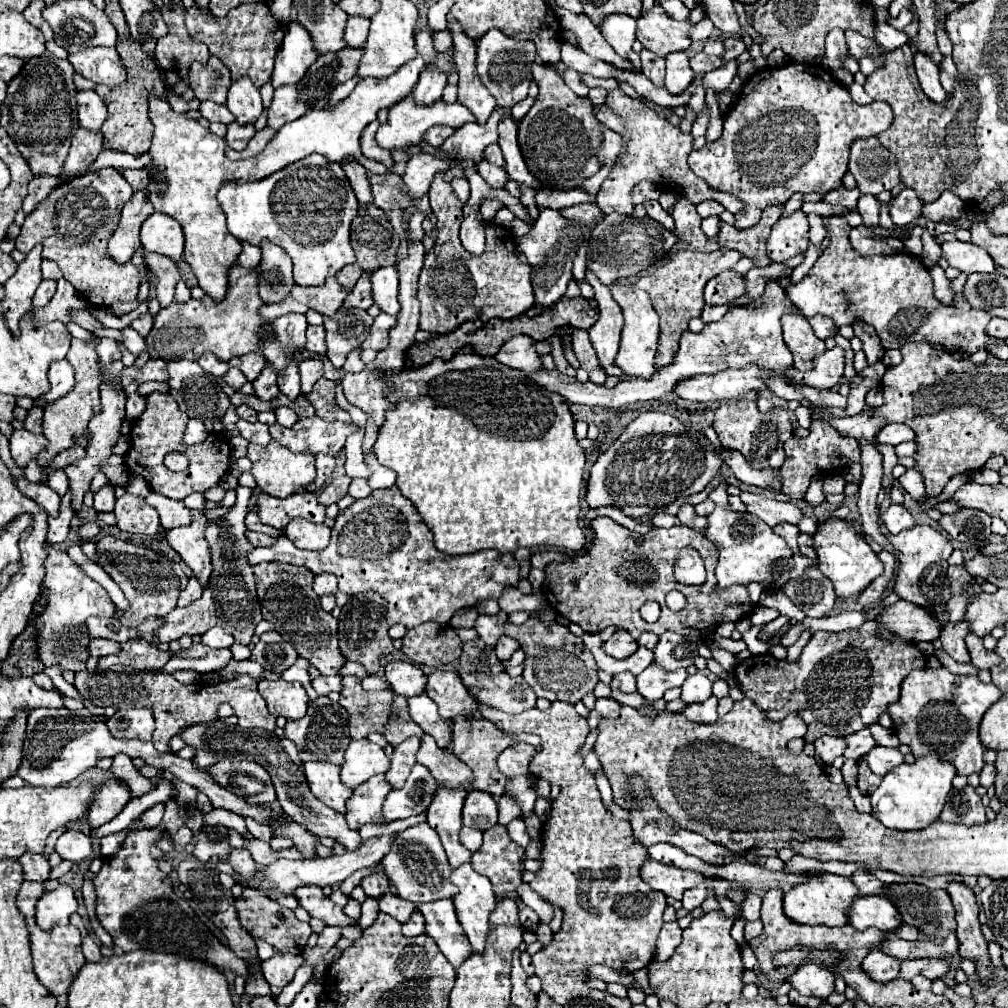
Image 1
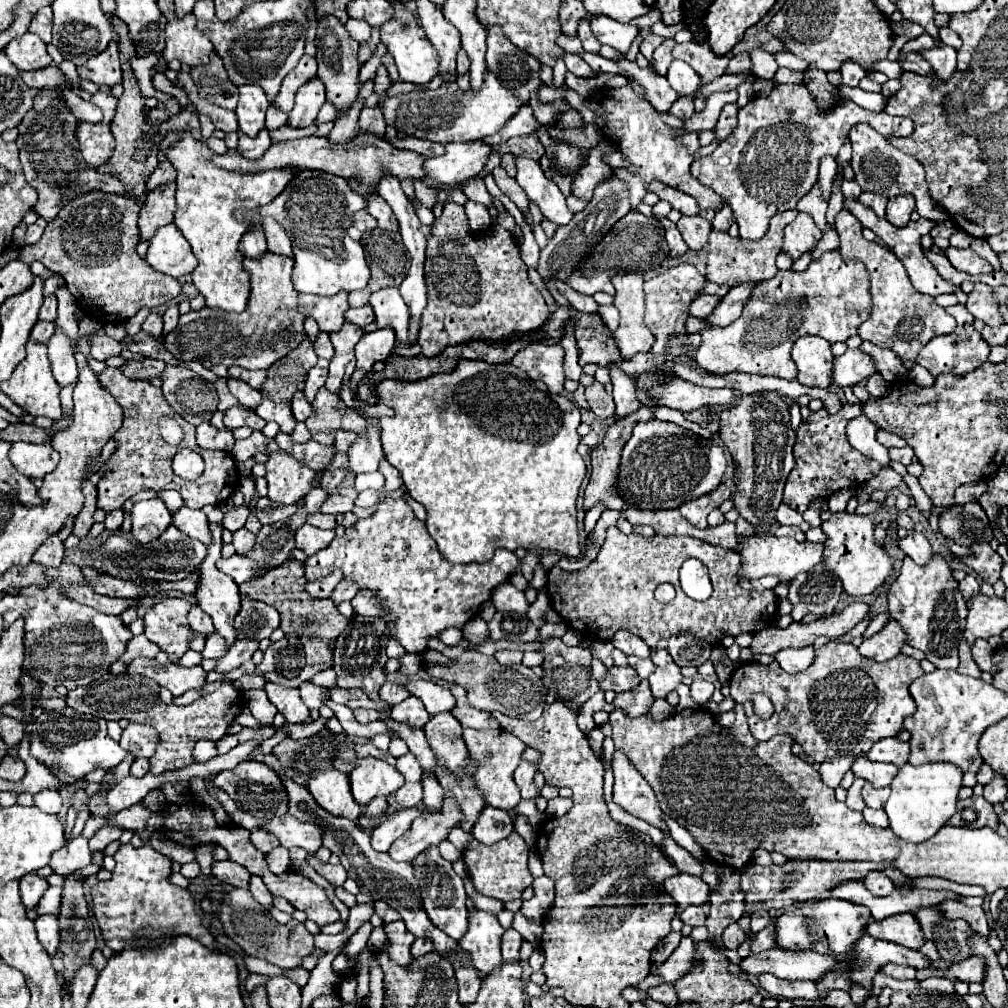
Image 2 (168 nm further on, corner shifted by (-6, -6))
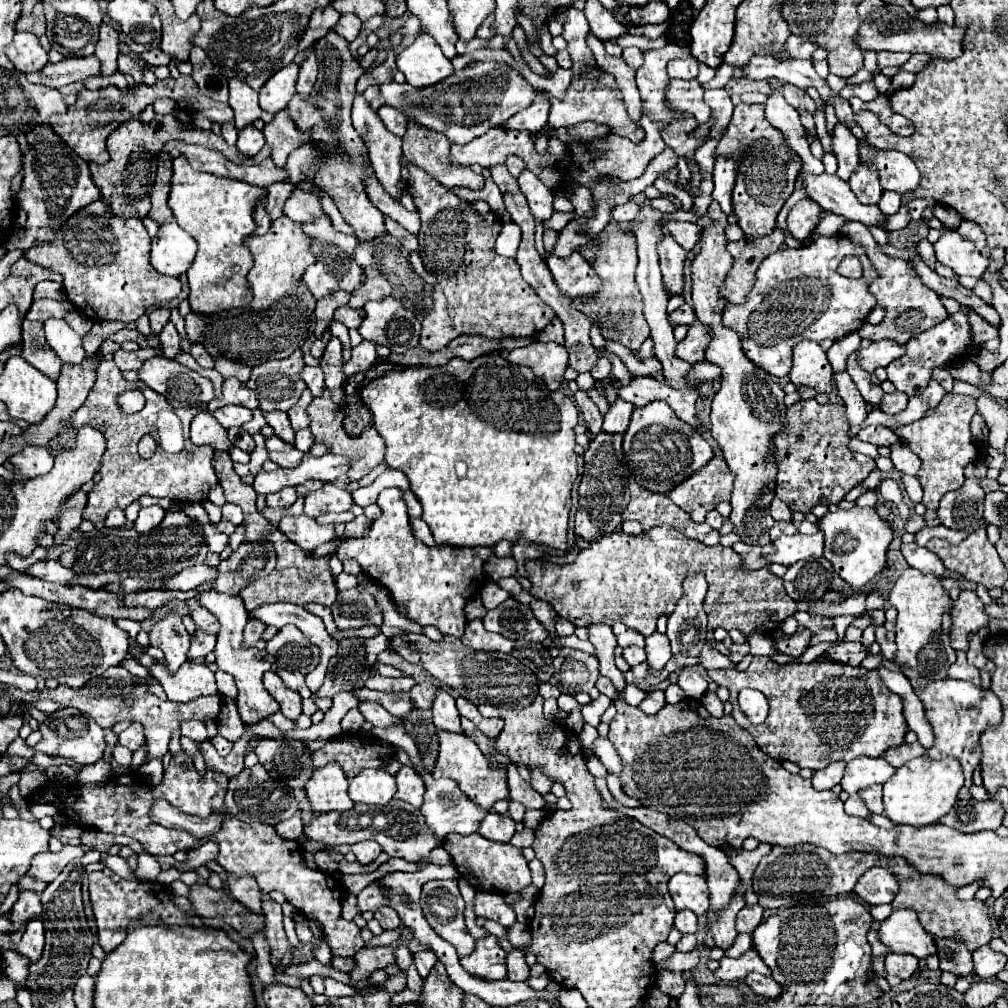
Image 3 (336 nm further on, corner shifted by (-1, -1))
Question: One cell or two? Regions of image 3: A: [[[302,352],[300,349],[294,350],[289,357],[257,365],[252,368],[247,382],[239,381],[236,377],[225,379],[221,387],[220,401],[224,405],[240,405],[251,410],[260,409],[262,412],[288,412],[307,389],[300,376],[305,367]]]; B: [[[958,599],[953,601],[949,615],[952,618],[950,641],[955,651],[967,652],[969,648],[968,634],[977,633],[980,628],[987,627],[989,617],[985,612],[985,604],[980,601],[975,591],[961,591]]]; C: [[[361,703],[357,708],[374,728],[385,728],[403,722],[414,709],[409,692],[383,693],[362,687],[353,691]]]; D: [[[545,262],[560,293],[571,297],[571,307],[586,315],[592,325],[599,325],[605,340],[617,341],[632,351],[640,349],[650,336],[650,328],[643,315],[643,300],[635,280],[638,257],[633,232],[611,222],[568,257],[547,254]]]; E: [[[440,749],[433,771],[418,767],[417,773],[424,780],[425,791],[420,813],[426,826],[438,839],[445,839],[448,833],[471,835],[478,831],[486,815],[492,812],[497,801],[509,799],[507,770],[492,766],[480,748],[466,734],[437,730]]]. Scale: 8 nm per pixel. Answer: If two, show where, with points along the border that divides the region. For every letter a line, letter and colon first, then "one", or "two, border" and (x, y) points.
A: two, border (245, 382), (255, 393), (258, 408)
B: one
C: two, border (361, 702), (366, 699), (378, 702), (386, 710), (403, 719)
D: two, border (575, 252), (579, 252), (591, 264), (600, 280), (600, 287), (596, 292), (572, 298)
E: two, border (431, 772), (435, 778), (451, 778), (467, 796), (483, 808), (488, 808), (491, 811)

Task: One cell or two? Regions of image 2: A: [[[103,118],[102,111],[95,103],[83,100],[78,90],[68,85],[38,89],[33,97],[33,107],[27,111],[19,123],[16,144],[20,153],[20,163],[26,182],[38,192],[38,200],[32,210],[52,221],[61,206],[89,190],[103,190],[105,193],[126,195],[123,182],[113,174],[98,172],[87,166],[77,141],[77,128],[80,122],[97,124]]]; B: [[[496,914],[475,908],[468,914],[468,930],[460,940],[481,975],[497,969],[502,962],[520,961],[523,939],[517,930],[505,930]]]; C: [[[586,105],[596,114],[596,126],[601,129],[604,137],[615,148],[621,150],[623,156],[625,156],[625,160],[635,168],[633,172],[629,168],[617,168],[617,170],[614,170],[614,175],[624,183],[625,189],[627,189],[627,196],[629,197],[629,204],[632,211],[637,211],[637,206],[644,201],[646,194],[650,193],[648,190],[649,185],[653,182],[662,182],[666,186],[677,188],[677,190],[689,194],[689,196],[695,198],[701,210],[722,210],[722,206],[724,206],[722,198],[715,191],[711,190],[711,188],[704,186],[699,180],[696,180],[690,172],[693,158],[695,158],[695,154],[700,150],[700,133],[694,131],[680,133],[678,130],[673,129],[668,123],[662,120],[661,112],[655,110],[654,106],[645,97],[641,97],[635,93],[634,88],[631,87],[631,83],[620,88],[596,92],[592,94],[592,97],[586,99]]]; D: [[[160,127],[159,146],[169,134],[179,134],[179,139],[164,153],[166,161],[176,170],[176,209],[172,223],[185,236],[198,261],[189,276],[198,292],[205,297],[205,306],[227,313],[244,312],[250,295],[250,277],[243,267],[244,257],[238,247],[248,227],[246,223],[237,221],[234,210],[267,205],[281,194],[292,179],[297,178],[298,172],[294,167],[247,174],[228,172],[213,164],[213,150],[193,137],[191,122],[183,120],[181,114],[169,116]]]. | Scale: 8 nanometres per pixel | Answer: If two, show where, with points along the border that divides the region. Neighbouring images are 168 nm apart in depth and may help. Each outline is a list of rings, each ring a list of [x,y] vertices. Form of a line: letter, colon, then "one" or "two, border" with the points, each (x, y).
A: two, border (68, 87), (61, 95), (70, 111), (80, 121)
B: two, border (505, 930), (501, 934), (499, 945), (501, 957), (504, 960)
C: one
D: one

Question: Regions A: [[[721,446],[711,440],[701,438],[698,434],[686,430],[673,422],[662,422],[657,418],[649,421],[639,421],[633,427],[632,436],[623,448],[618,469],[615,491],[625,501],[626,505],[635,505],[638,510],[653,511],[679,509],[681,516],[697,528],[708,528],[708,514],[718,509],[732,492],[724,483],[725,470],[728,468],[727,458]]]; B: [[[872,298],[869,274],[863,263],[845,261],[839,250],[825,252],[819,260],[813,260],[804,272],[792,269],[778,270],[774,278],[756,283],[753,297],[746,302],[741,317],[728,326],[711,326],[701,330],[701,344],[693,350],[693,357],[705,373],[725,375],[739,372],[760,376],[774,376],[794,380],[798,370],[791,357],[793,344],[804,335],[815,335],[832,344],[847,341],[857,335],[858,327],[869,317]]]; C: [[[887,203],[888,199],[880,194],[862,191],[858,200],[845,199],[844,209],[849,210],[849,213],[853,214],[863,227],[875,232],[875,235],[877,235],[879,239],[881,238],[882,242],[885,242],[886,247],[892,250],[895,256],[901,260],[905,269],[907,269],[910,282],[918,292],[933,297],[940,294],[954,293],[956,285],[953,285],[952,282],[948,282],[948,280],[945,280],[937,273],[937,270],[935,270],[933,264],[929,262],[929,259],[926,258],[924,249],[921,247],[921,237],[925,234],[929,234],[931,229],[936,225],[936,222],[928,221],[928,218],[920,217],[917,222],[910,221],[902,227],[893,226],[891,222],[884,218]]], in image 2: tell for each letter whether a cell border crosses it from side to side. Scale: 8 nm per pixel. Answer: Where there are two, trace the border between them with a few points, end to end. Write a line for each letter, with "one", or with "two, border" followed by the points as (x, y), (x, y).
A: two, border (723, 482), (715, 489), (683, 502), (677, 508)
B: one
C: two, border (857, 201), (867, 205), (879, 217), (883, 217)

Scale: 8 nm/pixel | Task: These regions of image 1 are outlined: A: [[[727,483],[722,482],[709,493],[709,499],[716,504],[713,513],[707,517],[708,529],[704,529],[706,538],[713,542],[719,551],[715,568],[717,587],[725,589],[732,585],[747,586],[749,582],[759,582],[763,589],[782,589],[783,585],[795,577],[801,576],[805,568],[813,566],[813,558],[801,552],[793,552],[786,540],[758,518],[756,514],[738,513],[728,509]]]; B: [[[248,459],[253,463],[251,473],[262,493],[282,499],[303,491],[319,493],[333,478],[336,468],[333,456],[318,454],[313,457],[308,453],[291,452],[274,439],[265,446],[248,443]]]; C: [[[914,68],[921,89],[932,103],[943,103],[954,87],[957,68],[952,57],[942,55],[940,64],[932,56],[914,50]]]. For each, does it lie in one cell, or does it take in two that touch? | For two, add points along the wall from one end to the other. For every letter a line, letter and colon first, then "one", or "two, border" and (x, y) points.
A: one
B: two, border (315, 457), (315, 478), (305, 488), (306, 490)
C: two, border (938, 65), (940, 85), (948, 94)

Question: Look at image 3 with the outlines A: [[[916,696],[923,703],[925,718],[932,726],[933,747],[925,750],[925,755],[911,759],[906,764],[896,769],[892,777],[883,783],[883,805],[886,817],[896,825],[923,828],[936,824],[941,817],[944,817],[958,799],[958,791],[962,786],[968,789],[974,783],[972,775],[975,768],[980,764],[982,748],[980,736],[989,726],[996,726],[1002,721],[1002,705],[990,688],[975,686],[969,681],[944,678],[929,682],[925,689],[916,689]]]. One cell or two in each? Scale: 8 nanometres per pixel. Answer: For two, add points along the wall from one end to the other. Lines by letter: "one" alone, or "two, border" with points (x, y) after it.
A: two, border (924, 755), (933, 759), (952, 756), (960, 764), (964, 785)

